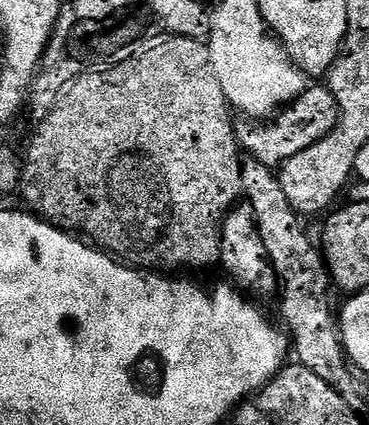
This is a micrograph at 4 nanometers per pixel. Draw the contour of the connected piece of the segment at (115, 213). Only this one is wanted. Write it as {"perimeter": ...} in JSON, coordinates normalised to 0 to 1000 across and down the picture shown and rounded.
{"perimeter":[[[453,89],[428,96],[355,141],[328,146],[317,155],[247,165],[222,184],[206,184],[182,205],[127,275],[103,294],[111,299],[79,344],[79,374],[65,374],[57,395],[51,456],[68,464],[70,480],[81,485],[70,487],[81,496],[98,499],[152,539],[195,546],[369,633],[491,640],[480,635],[496,633],[499,626],[512,635],[556,635],[577,624],[585,628],[599,612],[599,529],[610,522],[610,506],[645,482],[656,464],[659,362],[648,351],[637,292],[621,282],[621,268],[626,271],[626,252],[604,226],[604,198],[593,198],[593,179],[583,179],[564,106],[528,89]]]}

